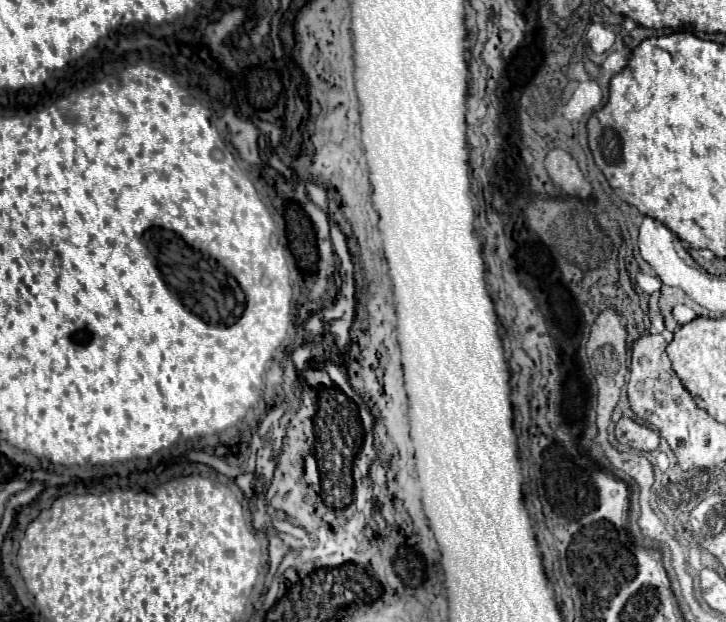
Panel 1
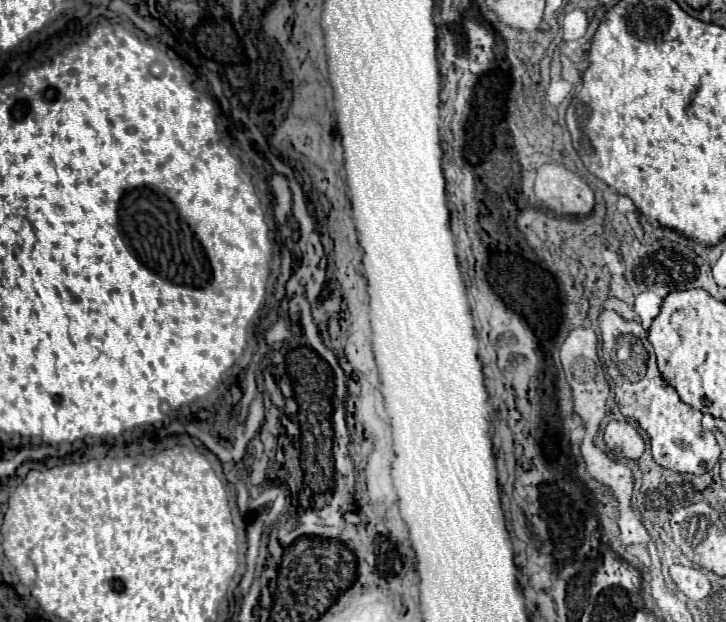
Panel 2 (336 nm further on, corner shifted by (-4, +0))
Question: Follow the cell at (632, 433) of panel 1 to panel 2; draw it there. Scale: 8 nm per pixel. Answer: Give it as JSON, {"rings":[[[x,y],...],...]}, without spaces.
{"rings":[[[609,422],[605,428],[605,444],[617,456],[637,460],[645,452],[645,442],[629,422]]]}

